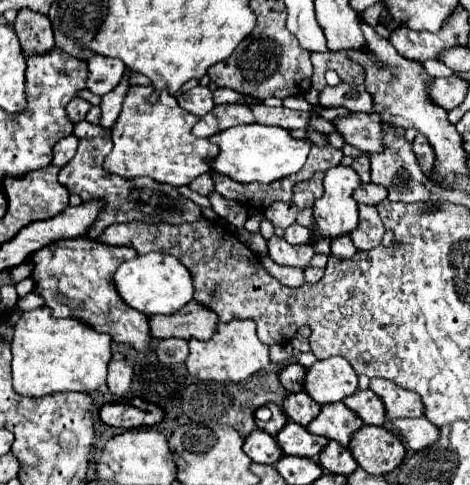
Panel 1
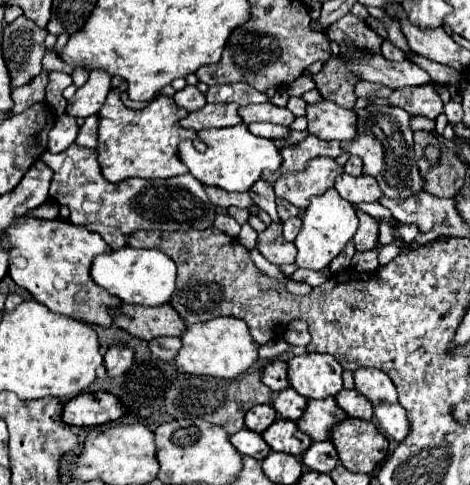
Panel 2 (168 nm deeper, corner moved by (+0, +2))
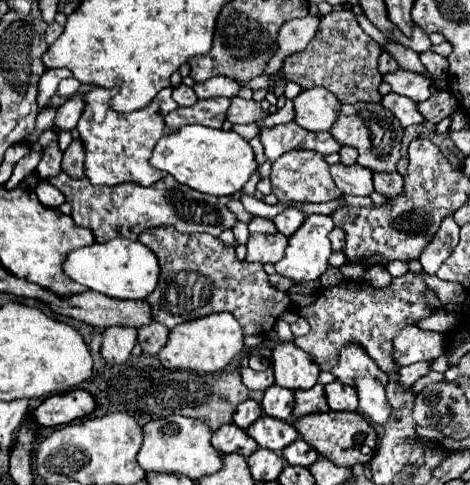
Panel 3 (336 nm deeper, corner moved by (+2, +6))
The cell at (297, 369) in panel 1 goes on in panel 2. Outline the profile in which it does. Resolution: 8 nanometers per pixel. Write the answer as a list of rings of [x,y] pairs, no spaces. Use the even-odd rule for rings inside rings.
[[[275,360],[271,362],[265,370],[263,370],[263,382],[275,390],[275,392],[281,392],[281,390],[287,390],[291,384],[289,384],[289,376],[287,376],[287,364],[281,362],[281,360]]]

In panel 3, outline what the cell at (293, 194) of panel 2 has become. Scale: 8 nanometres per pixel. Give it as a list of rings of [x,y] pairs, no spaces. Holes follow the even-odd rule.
[[[291,150],[279,156],[279,160],[273,162],[271,186],[279,202],[329,202],[341,196],[329,174],[329,164],[313,150]]]

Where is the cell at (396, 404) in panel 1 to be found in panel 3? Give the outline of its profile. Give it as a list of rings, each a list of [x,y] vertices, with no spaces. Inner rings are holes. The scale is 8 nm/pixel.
[[[347,344],[347,348],[343,348],[343,352],[339,352],[339,360],[337,360],[335,368],[331,370],[331,374],[341,384],[349,384],[349,386],[353,384],[355,376],[371,376],[371,378],[377,378],[381,384],[389,382],[387,374],[357,344]]]

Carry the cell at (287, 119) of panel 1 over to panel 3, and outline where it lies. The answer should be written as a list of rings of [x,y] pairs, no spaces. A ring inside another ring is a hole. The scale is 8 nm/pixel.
[[[239,96],[231,98],[231,106],[227,110],[227,120],[231,124],[253,124],[257,120],[263,120],[265,116],[269,116],[269,112],[263,110],[259,102],[243,100]]]

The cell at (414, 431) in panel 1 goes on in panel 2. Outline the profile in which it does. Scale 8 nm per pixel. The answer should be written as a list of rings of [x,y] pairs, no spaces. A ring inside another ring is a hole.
[[[377,404],[375,418],[379,420],[381,430],[387,436],[391,436],[399,442],[405,440],[405,436],[409,436],[409,418],[401,404]]]

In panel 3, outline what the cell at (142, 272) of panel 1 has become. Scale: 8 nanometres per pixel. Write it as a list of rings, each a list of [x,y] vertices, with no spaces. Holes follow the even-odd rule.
[[[127,238],[107,240],[103,244],[95,242],[91,246],[71,250],[63,260],[63,272],[85,288],[119,300],[145,300],[159,282],[159,262],[155,254],[137,240]]]

